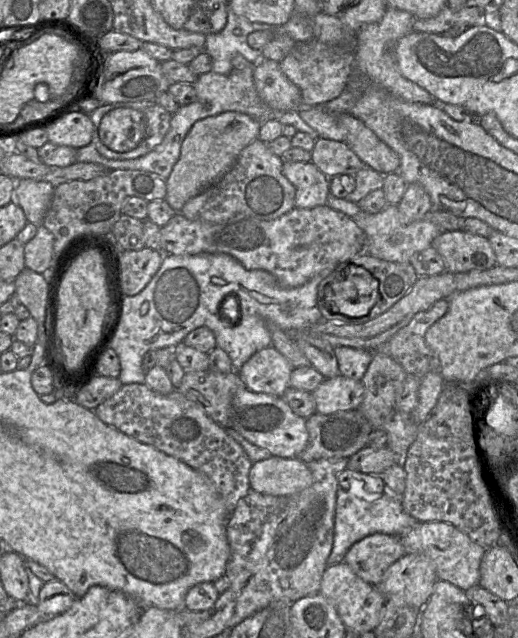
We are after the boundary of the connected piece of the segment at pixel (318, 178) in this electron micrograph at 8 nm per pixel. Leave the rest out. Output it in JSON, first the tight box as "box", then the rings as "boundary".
{"box":[282,161,330,209],"boundary":[[[311,161],[284,162],[282,172],[296,190],[296,208],[310,209],[327,203],[330,179]]]}

